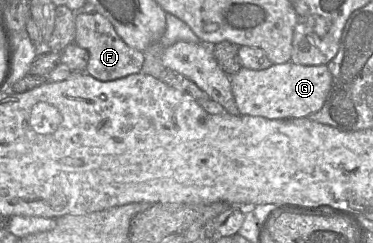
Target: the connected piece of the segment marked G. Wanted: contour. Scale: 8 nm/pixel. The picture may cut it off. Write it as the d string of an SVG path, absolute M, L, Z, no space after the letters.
M291 61L264 70L241 68L230 77L232 93L241 115L268 119L306 118L324 105L332 85L327 65L305 66Z

